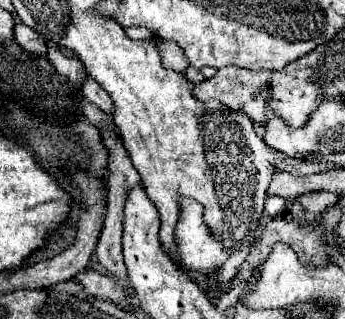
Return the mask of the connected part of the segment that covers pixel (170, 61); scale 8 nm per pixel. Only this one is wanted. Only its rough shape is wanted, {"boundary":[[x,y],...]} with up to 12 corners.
{"boundary":[[158,39],[164,67],[186,71],[188,59],[176,43]]}

